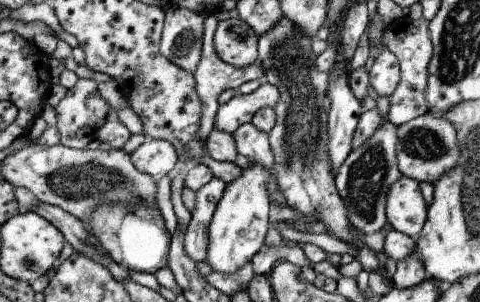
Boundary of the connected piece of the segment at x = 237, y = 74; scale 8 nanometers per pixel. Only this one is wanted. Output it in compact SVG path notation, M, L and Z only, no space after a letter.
M209 18L203 22L203 46L201 49L201 58L194 73L196 80L195 88L203 103L202 117L200 120L201 128L199 129L198 137L204 141L209 136L209 131L215 125L217 111L221 106L218 104L218 96L220 93L222 93L222 91L226 91L226 89L237 90L242 83L252 81L252 79L261 79L262 81L265 75L265 69L260 63L259 57L254 63L241 68L234 67L233 65L222 61L222 59L218 57L218 54L215 52L213 42L214 32L217 25L218 22Z

